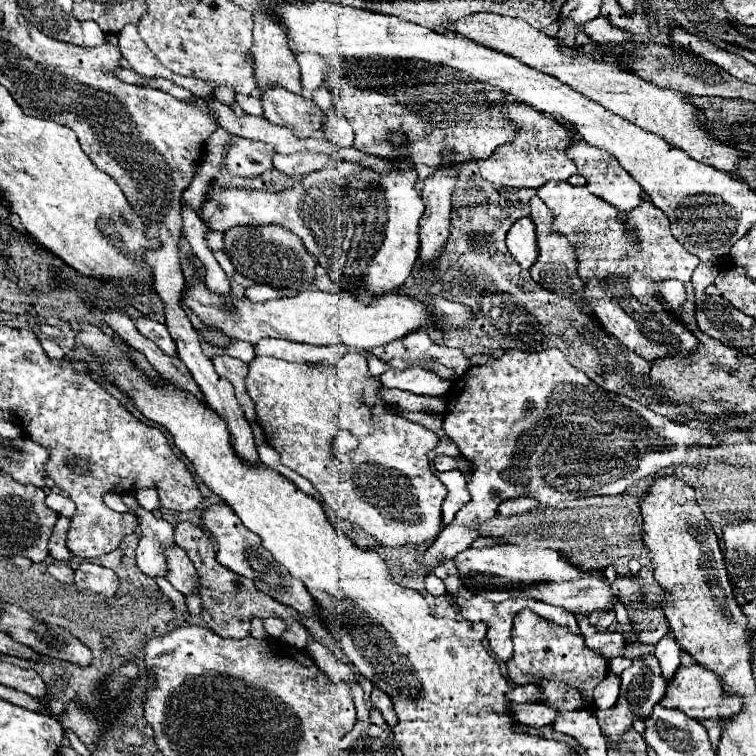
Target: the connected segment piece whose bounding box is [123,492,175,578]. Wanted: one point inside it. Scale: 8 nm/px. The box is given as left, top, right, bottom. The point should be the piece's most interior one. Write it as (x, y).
(156, 534)

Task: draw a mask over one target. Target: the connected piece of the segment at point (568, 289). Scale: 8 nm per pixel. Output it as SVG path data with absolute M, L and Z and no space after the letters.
M533 196L529 206L531 206L531 220L533 220L535 228L537 228L537 242L539 242L539 258L531 266L529 272L531 272L533 280L537 280L543 288L547 288L551 292L559 292L561 296L569 298L581 288L581 280L577 276L577 258L573 254L573 246L565 240L565 236L559 236L559 234L551 232L553 216L551 216L549 208L543 204L541 198Z

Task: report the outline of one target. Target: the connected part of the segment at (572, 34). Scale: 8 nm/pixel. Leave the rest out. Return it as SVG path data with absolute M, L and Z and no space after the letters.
M559 18L559 28L557 28L557 34L555 38L569 46L569 48L581 48L583 44L589 42L589 38L581 32L581 24L573 24L573 20L565 20L565 18Z

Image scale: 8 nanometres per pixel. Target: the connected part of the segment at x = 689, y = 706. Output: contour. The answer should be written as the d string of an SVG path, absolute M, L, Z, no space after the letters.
M701 664L679 666L679 670L675 672L675 676L671 678L671 682L667 686L667 694L665 694L663 702L665 702L667 708L679 708L695 720L719 718L719 716L729 718L729 716L735 716L737 710L741 710L741 706L743 706L741 696L727 692L723 680L715 672L703 668Z

